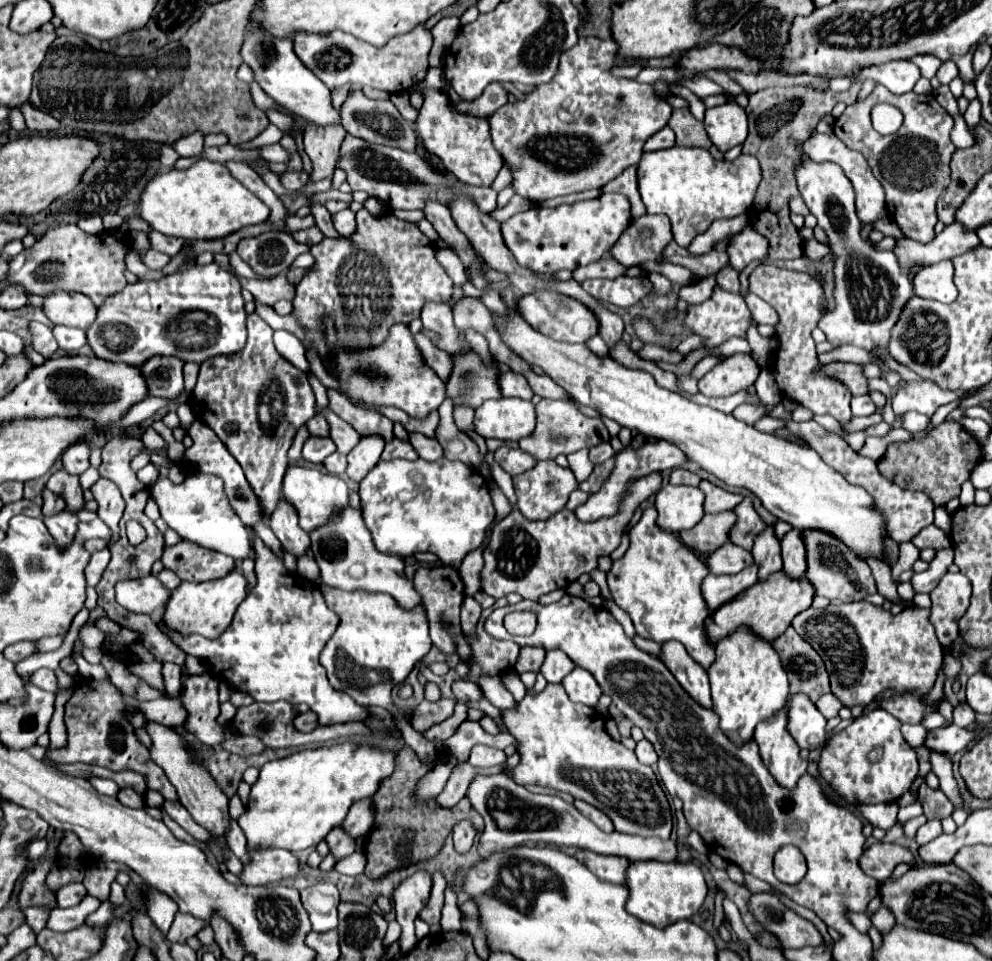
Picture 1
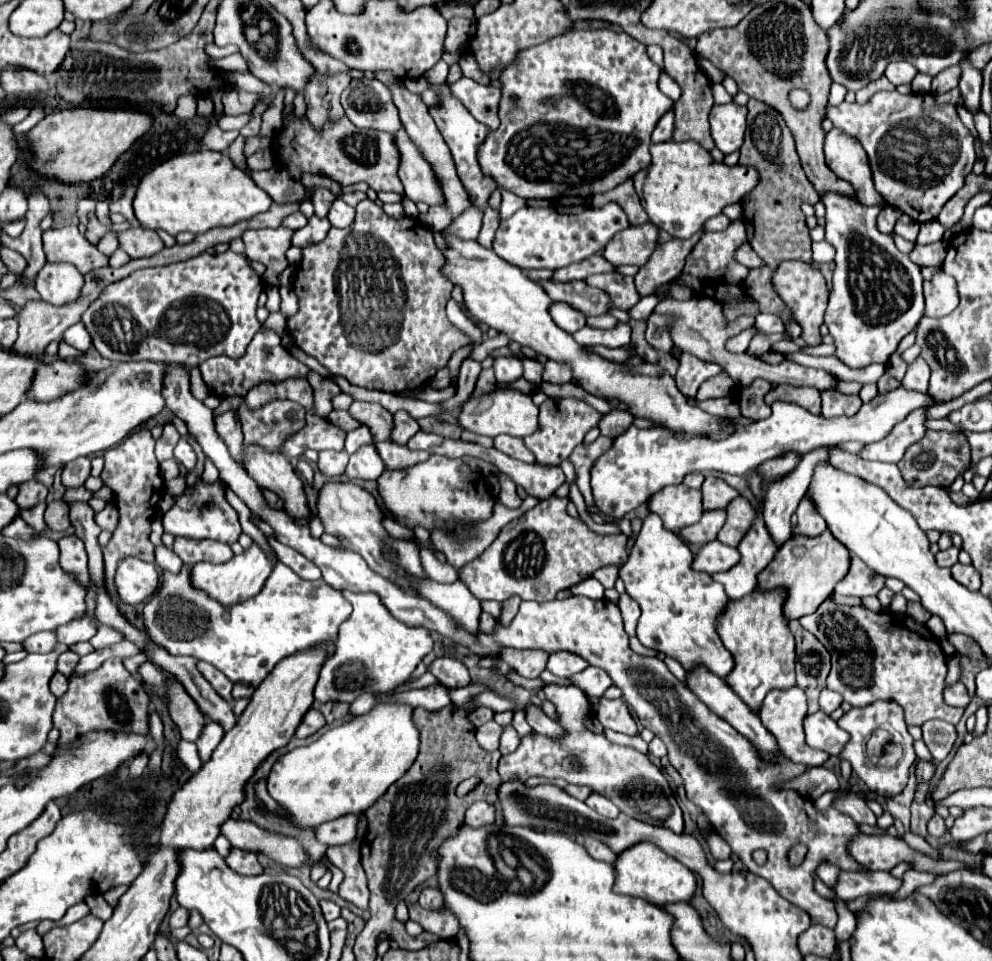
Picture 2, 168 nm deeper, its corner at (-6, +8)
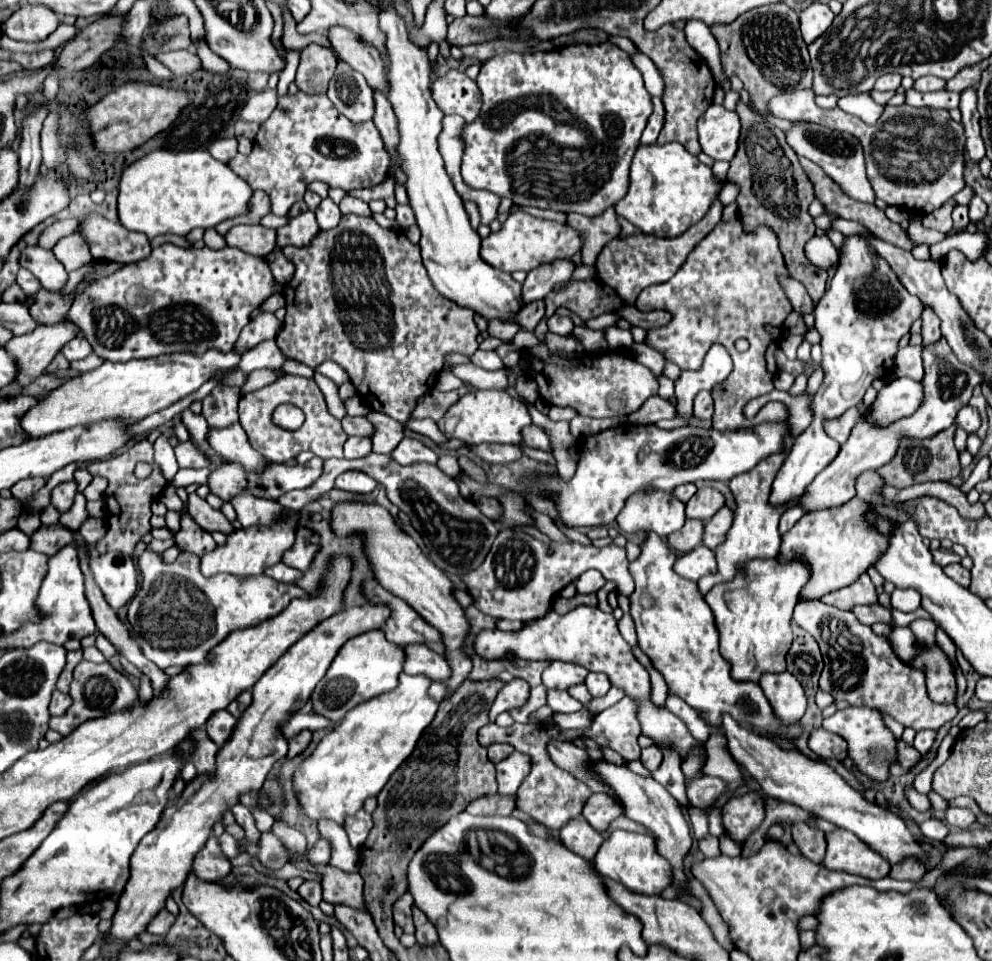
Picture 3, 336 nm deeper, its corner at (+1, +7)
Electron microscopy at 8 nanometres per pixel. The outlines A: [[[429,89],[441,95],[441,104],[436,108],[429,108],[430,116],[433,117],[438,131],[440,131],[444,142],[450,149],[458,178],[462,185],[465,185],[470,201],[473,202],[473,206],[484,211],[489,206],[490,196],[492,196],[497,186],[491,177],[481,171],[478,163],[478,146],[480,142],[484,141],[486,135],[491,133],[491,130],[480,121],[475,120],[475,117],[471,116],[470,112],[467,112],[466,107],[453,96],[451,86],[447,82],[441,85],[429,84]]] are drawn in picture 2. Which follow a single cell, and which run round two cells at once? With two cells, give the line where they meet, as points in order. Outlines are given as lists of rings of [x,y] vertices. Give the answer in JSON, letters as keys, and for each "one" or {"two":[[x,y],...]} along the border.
{"A":"one"}

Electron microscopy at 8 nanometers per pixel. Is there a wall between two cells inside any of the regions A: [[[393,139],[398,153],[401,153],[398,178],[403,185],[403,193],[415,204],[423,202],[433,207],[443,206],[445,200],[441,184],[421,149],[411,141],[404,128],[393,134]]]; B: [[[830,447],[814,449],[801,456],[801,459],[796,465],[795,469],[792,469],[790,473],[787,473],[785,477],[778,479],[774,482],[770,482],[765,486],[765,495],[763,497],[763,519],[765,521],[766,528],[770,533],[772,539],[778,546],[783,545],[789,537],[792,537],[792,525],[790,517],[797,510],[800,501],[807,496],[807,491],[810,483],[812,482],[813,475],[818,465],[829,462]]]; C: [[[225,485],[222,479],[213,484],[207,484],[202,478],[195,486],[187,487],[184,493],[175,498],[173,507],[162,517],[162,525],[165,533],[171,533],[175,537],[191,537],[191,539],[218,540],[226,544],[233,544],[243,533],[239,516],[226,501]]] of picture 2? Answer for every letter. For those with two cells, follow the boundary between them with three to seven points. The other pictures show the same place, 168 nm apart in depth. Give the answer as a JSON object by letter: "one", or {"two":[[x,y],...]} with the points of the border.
{"A":"one","B":"one","C":"one"}

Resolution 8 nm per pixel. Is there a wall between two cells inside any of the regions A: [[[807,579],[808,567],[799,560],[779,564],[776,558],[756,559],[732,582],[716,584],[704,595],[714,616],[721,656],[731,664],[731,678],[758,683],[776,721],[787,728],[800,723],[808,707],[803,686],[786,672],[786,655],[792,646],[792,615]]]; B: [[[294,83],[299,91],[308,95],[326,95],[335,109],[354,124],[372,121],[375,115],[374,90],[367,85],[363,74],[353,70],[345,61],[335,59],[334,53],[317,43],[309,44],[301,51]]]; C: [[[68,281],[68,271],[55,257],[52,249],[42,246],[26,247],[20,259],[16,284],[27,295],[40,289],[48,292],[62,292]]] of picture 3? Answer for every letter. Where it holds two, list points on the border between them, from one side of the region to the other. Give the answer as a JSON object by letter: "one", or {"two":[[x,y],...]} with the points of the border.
{"A":{"two":[[785,671],[781,673],[766,672],[758,680],[758,683]]},"B":{"two":[[338,63],[331,79],[326,94]]},"C":{"two":[[20,267],[24,267],[35,278],[41,288]]}}

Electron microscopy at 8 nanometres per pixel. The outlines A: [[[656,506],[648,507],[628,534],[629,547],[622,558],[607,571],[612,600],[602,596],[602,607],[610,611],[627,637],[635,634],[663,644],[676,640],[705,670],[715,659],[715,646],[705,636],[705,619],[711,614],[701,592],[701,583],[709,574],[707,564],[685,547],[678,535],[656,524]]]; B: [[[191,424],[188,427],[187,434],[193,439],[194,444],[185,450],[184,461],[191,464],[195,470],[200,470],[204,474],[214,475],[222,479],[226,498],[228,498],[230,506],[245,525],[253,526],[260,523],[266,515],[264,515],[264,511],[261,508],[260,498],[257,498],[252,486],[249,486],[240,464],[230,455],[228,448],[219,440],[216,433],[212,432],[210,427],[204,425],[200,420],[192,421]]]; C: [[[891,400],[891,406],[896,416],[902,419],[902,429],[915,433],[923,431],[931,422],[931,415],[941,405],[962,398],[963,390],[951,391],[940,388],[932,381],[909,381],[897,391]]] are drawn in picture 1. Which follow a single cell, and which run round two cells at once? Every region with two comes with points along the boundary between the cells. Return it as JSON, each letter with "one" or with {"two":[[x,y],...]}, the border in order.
{"A":{"two":[[612,600],[629,616],[636,633]]},"B":"one","C":{"two":[[899,415],[907,410],[911,410],[926,414],[929,417]]}}

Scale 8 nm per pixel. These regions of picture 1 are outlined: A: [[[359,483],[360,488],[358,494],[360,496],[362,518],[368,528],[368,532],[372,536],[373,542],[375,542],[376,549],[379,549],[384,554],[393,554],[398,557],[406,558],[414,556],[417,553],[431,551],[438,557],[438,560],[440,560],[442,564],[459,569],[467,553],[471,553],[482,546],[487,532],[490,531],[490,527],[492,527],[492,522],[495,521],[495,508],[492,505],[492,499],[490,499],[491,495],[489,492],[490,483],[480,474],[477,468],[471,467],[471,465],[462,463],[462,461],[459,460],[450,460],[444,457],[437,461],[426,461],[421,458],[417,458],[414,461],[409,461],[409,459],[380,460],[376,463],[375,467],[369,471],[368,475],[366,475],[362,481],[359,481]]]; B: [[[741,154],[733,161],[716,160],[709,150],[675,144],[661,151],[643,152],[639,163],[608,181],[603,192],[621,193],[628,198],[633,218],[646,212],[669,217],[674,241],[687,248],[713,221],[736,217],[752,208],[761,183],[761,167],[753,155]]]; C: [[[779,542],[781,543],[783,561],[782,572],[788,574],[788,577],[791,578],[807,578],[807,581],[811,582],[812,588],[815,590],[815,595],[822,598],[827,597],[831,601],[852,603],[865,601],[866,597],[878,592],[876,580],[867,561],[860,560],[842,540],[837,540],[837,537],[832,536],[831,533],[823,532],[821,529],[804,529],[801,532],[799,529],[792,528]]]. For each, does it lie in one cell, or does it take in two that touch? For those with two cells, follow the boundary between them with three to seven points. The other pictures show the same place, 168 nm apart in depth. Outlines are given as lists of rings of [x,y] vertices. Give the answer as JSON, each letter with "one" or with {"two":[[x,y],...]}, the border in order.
{"A":"one","B":{"two":[[637,164],[637,189],[647,211]]},"C":{"two":[[801,532],[800,536],[806,553],[804,576]]}}

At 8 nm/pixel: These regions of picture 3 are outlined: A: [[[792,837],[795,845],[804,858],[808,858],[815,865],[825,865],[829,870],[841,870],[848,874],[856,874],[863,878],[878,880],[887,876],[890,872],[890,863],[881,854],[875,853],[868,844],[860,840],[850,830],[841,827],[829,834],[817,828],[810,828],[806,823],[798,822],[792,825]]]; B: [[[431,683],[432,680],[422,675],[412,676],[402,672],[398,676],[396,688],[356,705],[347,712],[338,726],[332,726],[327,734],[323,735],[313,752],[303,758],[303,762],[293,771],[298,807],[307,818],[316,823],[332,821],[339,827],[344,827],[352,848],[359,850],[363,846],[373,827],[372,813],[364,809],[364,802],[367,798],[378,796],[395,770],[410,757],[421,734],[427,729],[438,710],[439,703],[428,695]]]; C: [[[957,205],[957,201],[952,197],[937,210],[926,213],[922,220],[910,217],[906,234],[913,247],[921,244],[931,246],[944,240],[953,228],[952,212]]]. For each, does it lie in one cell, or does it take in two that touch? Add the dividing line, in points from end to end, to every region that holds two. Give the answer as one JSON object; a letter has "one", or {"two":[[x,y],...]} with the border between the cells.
{"A":{"two":[[826,835],[824,837],[826,850],[825,856],[822,859],[823,864]]},"B":{"two":[[363,809],[361,808],[353,815],[350,815],[344,821],[344,827]]},"C":{"two":[[922,220],[921,223],[926,228],[931,228],[945,234]]}}

